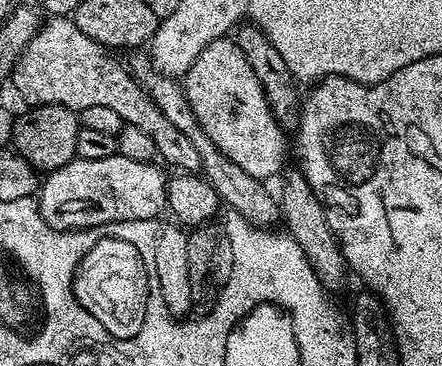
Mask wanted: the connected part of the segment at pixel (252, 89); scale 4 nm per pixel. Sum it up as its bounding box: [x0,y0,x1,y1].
[181,36,284,180]

